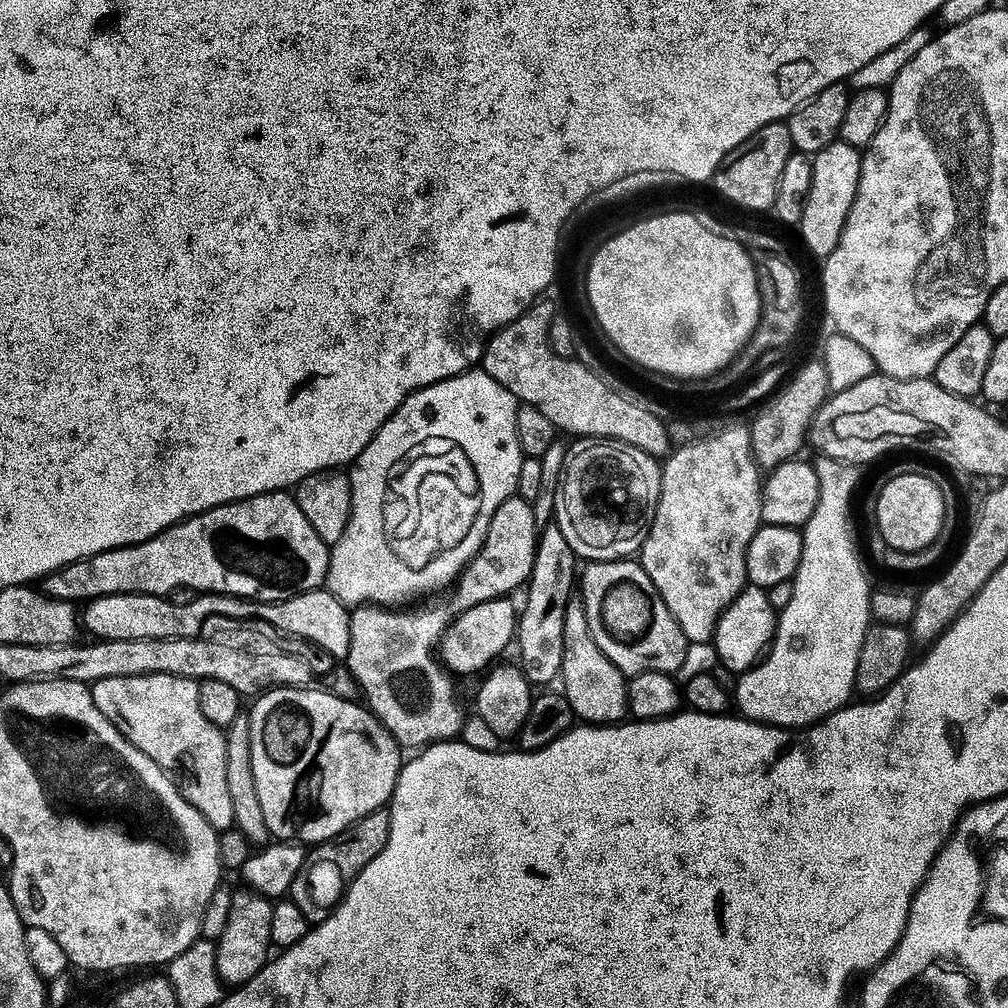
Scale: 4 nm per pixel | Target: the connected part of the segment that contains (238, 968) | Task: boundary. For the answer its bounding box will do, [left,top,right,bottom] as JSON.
[215,886,276,989]

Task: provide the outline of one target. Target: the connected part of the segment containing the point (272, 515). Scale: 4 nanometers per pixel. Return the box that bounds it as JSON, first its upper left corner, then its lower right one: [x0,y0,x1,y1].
[42,490,331,604]

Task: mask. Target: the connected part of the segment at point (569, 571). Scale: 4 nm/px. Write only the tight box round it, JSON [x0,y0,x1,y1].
[518,522,578,684]

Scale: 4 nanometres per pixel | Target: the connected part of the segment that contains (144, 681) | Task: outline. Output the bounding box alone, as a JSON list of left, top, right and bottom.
[91,674,234,832]

